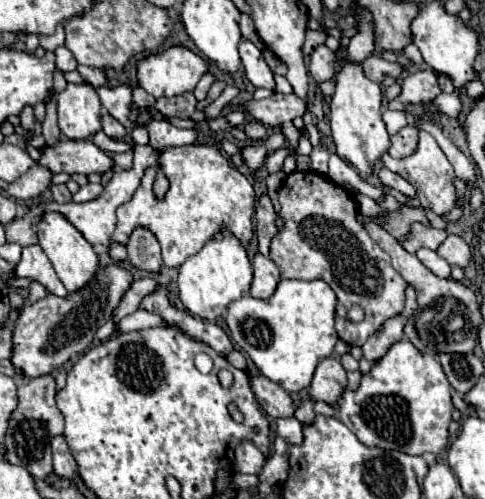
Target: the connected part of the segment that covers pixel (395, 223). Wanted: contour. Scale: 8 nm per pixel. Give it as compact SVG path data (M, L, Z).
M402 206L400 212L388 212L388 214L382 214L376 218L376 222L386 228L392 236L396 236L398 240L404 240L408 236L408 230L414 222L422 222L426 226L430 226L428 218L424 216L424 210L422 208L408 208L408 206Z

